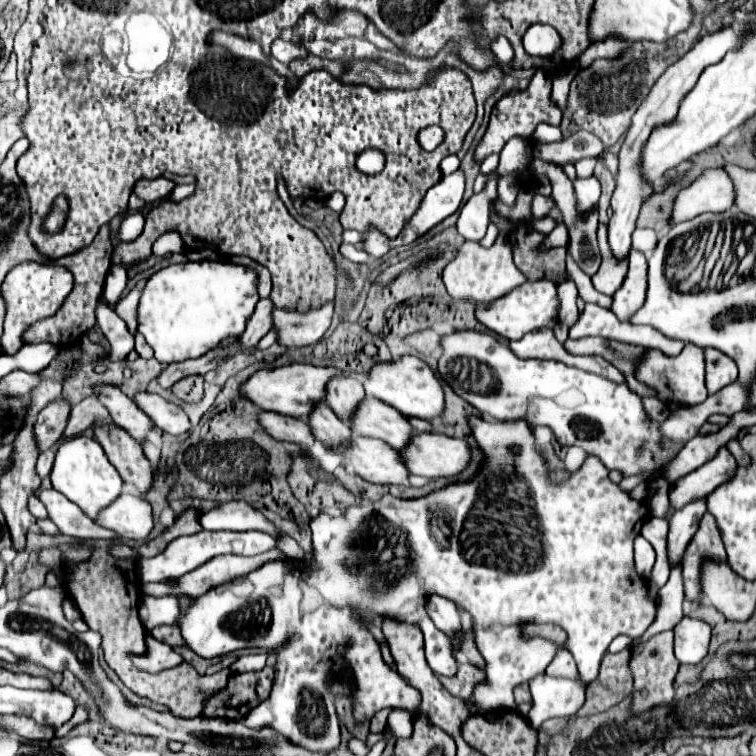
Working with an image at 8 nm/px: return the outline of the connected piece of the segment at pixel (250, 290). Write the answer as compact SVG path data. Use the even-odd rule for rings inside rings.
M185 262L171 264L155 272L139 298L137 330L153 348L155 358L163 364L199 358L217 348L225 336L235 336L245 330L247 318L253 314L257 296L257 272L231 262Z

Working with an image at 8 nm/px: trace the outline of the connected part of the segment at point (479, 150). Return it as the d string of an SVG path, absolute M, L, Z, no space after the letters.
M538 69L531 79L529 86L524 90L515 90L511 92L507 98L499 100L495 110L491 112L491 122L487 126L487 132L483 136L483 140L479 142L479 146L475 148L475 162L481 164L487 156L491 154L499 154L503 150L503 146L519 136L519 138L525 138L529 142L533 142L533 132L535 128L545 122L545 124L551 124L551 126L559 126L559 110L553 106L551 102L552 82L547 77L545 72Z

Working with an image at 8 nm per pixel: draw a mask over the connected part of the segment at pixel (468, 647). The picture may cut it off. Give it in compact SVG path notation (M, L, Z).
M467 632L465 642L461 642L461 650L457 653L456 661L458 663L469 663L484 670L485 661L481 658L479 652L473 652L473 646L475 646L473 644L473 634Z

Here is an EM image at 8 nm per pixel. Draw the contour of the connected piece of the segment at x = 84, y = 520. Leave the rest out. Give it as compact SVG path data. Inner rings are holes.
M53 488L41 490L39 498L49 510L51 520L59 526L61 534L79 538L79 540L123 540L115 532L109 532L107 528L97 526L93 520L89 520L89 516L85 516L85 512L81 512L81 508L77 508L77 504L69 502Z

